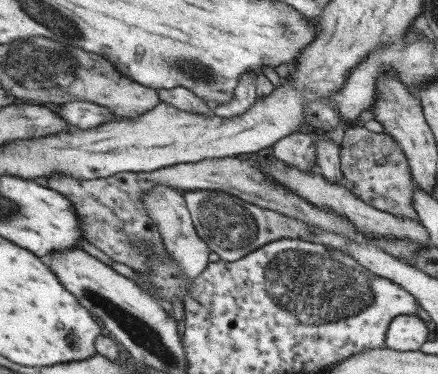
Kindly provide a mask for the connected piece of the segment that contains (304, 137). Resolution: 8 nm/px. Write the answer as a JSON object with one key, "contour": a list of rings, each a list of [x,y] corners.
{"contour":[[[306,130],[280,138],[270,150],[275,160],[281,160],[283,164],[305,172],[316,164],[314,136]]]}

